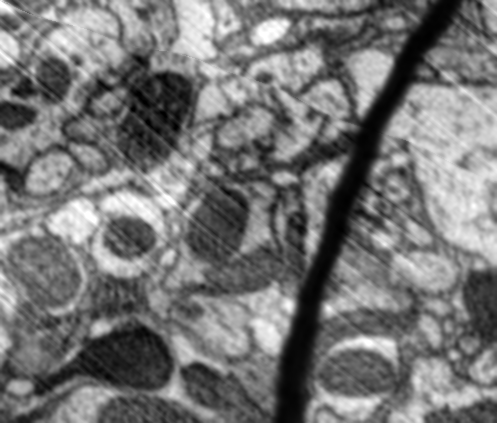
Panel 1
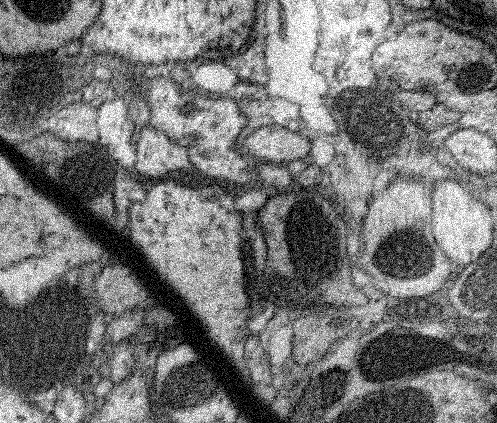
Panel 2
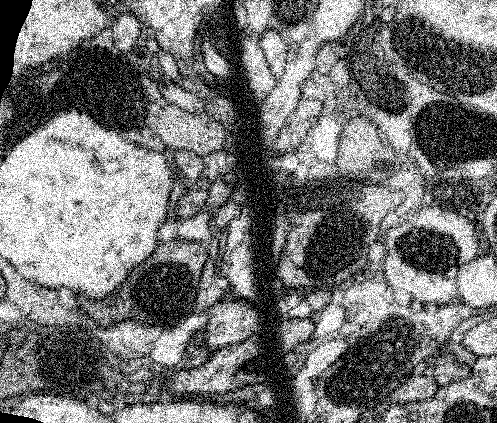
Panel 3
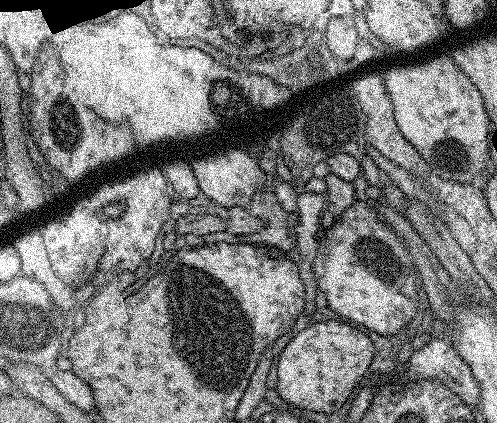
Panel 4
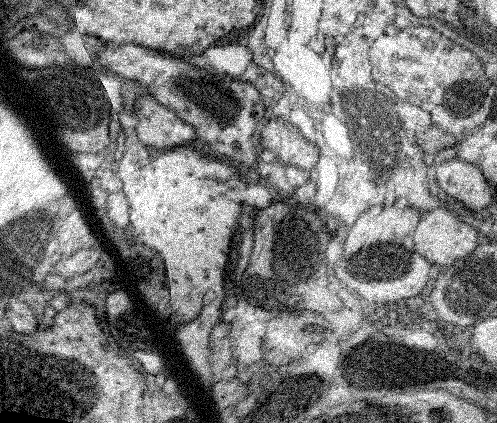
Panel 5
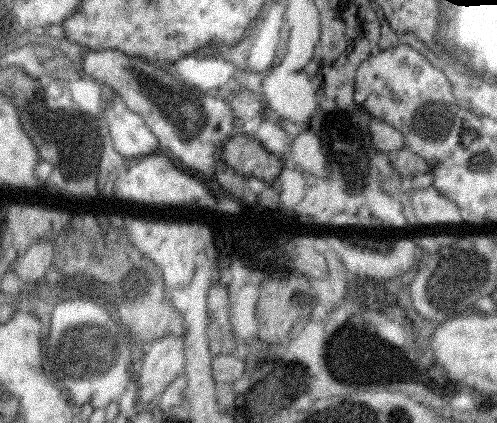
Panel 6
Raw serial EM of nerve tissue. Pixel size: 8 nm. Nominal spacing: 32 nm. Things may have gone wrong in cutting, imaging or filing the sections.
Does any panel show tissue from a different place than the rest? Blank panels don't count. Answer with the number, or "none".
4

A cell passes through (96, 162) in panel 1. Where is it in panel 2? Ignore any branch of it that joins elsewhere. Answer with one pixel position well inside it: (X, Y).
(434, 137)

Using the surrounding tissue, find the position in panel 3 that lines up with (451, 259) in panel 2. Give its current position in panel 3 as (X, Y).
(475, 258)

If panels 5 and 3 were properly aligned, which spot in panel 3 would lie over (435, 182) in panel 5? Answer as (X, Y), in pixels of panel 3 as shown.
(464, 330)

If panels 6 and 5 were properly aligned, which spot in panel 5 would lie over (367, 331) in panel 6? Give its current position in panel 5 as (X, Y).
(392, 343)

